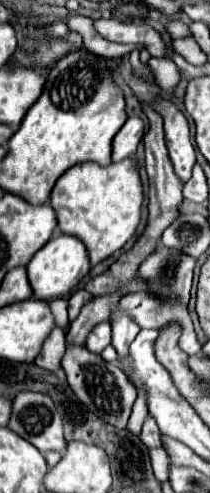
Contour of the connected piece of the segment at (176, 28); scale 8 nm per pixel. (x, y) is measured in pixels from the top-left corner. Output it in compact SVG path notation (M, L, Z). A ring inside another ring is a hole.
M170 22L168 24L168 34L170 34L170 38L186 38L186 36L192 36L190 28L186 28L184 22Z

